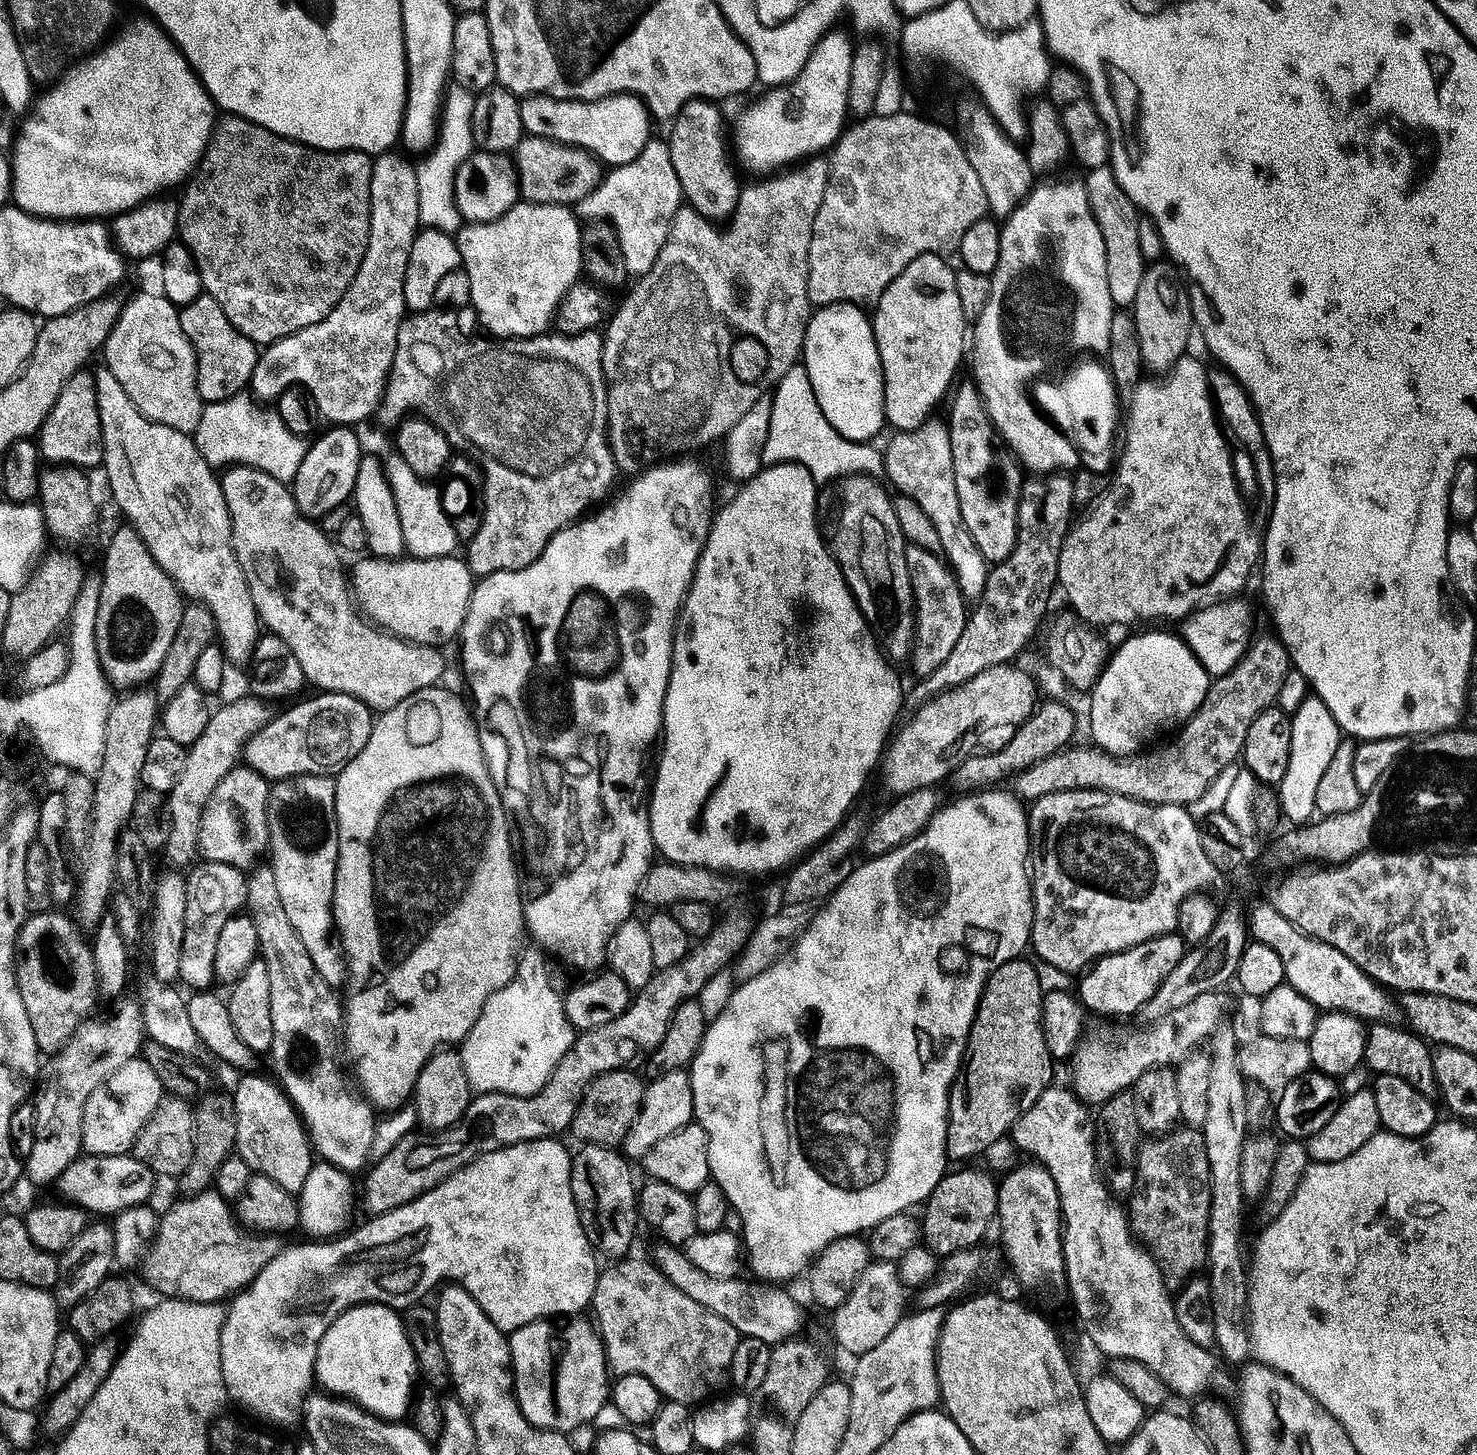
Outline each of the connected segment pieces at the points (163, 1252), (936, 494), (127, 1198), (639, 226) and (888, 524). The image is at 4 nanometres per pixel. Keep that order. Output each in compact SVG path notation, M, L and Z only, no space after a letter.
M207 1190L182 1199L184 1200L178 1201L168 1213L159 1217L155 1239L142 1261L145 1282L154 1291L161 1292L161 1297L169 1300L188 1300L191 1303L206 1303L213 1298L222 1298L218 1296L234 1298L250 1287L258 1278L258 1274L262 1274L262 1270L266 1270L266 1266L270 1266L270 1262L274 1262L274 1258L278 1258L282 1251L279 1235L253 1234L245 1230L241 1221L234 1215L229 1201L217 1191Z
M930 418L913 432L896 432L883 453L886 480L899 495L922 506L926 518L938 530L942 542L942 556L956 573L960 591L969 601L979 601L986 590L990 565L978 550L966 522L962 518L962 502L958 502L958 482L954 482L954 450L950 446L950 430L943 419Z
M132 1154L126 1156L90 1156L85 1155L83 1158L75 1160L58 1181L58 1189L65 1201L69 1204L75 1204L77 1208L84 1209L89 1214L95 1214L97 1217L115 1218L121 1212L128 1211L132 1207L147 1205L152 1199L152 1191L156 1188L158 1177L151 1169L147 1168L142 1162L136 1160Z
M653 142L634 162L611 169L600 187L582 198L574 211L581 221L608 221L612 224L620 239L629 273L639 278L650 274L654 262L658 262L658 254L662 254L674 218L684 203L684 191L678 173L674 171L674 162L670 162L667 143Z
M864 475L842 479L834 489L836 493L832 496L832 505L822 512L822 535L828 550L838 562L848 588L856 599L856 605L860 607L866 622L875 632L885 657L892 662L907 661L912 655L912 647L916 641L916 599L906 562L910 545L904 539L902 526L898 526L898 514L894 514L892 505L893 497L888 496L889 489L879 479Z

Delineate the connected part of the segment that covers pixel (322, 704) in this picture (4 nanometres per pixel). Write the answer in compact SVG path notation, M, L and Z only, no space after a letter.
M319 693L316 697L292 707L278 718L273 717L268 721L249 740L242 758L247 767L254 769L269 782L282 782L298 776L331 775L343 769L348 761L365 749L370 734L373 733L375 721L372 709L353 696Z

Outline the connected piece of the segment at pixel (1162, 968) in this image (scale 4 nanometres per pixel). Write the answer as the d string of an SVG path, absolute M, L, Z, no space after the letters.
M1173 934L1159 936L1156 940L1130 949L1129 952L1105 956L1083 973L1084 981L1081 984L1079 981L1078 984L1078 999L1089 1013L1101 1012L1104 1015L1101 1017L1104 1018L1135 1017L1158 994L1159 988L1177 969L1185 953L1185 940L1181 935Z

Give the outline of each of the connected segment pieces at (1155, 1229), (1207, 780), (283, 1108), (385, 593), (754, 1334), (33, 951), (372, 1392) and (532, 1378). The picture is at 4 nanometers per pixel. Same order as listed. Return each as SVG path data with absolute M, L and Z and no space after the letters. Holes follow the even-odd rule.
M1187 1126L1177 1127L1167 1135L1148 1141L1141 1147L1136 1163L1136 1186L1130 1200L1132 1231L1160 1263L1169 1289L1180 1290L1209 1267L1208 1223L1212 1216L1212 1170L1208 1161L1208 1148L1204 1145L1203 1131Z
M1269 634L1261 640L1253 639L1238 666L1230 674L1213 679L1206 702L1175 733L1173 744L1161 743L1156 746L1161 748L1127 758L1112 756L1095 746L1072 746L1019 773L1014 780L1015 795L1025 802L1035 802L1050 794L1087 790L1113 792L1143 804L1188 808L1206 794L1222 770L1241 759L1254 718L1279 701L1283 683L1292 670L1292 658L1279 638Z
M241 1075L240 1085L234 1093L237 1118L235 1151L245 1160L252 1174L270 1178L282 1190L299 1194L314 1165L314 1149L309 1131L279 1083L275 1079L267 1080L264 1076L256 1075Z
M455 555L437 560L418 560L415 558L397 558L381 560L379 558L364 558L356 569L350 572L350 588L354 593L355 603L359 611L377 628L407 640L410 644L427 644L429 646L444 646L447 640L452 640L464 631L466 614L472 601L474 577L471 568L463 559L456 560Z
M665 1242L658 1244L653 1254L650 1254L650 1259L663 1276L672 1285L677 1286L678 1290L682 1290L686 1298L694 1298L698 1306L726 1318L726 1322L730 1322L739 1330L741 1337L777 1346L793 1339L799 1333L796 1331L799 1330L804 1316L800 1313L795 1298L790 1293L784 1292L788 1290L781 1290L776 1286L769 1287L764 1282L747 1284L746 1281L740 1280L741 1278L731 1280L714 1278L698 1270L698 1266L694 1266L687 1253L679 1247Z
M51 910L29 915L22 926L18 945L18 990L22 990L22 999L30 1014L30 1022L34 1025L34 1034L38 1038L41 1053L55 1054L61 1052L80 1024L89 1019L88 1016L96 1008L98 1001L98 985L96 983L96 963L92 953L92 945L71 915L63 916L63 911Z
M365 1302L344 1312L326 1330L318 1350L314 1380L327 1395L350 1400L380 1420L404 1422L413 1411L419 1371L401 1313Z
M572 1318L567 1321L568 1329L555 1328L551 1319L539 1320L530 1326L522 1326L511 1333L512 1374L514 1377L514 1395L520 1404L522 1414L535 1428L546 1428L554 1432L572 1434L575 1428L588 1424L600 1416L600 1411L610 1404L610 1369L608 1356L604 1352L604 1341L600 1333L584 1318ZM552 1356L568 1356L568 1365L556 1364Z

